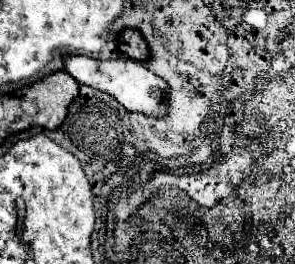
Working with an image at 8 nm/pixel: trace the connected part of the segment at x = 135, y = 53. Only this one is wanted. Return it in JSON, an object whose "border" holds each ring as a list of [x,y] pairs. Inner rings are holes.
{"border":[[[124,29],[118,35],[118,51],[128,55],[130,59],[138,59],[138,61],[148,59],[148,45],[144,37],[138,35],[136,29]]]}

